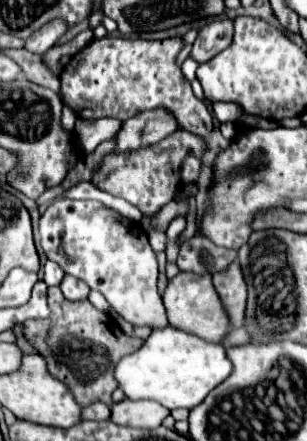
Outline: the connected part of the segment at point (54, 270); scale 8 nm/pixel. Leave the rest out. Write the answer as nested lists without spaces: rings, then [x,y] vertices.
[[[48,260],[44,264],[44,282],[48,286],[58,286],[62,282],[62,278],[64,278],[64,272],[52,260]]]

